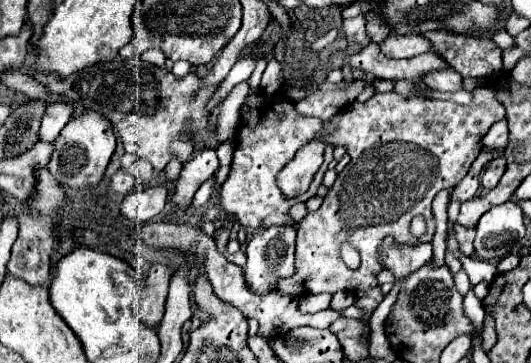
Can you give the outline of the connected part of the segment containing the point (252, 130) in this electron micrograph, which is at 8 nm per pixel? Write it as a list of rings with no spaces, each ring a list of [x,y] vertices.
[[[256,91],[250,97],[250,117],[240,125],[238,137],[236,137],[236,149],[234,149],[234,161],[230,175],[222,183],[222,209],[226,213],[236,215],[238,223],[246,229],[266,229],[272,225],[286,225],[294,223],[286,213],[288,209],[298,203],[306,201],[312,195],[316,195],[316,189],[320,187],[328,163],[333,160],[334,146],[327,144],[324,150],[322,171],[317,171],[306,193],[293,198],[287,198],[276,187],[276,173],[294,157],[294,153],[312,141],[320,129],[322,121],[304,117],[296,113],[294,105],[290,101],[284,101],[280,97],[264,97],[260,91]]]

